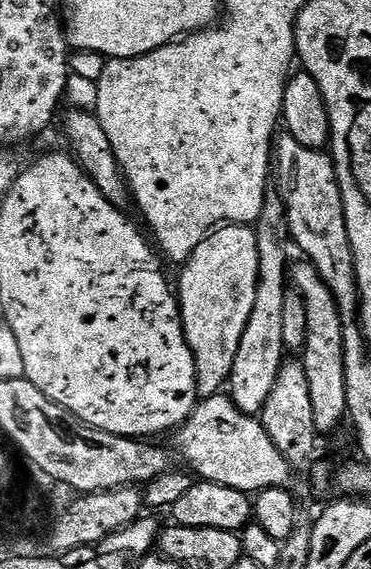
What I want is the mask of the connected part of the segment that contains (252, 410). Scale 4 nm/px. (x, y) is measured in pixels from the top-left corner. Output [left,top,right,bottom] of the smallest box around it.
[229,194,289,416]

